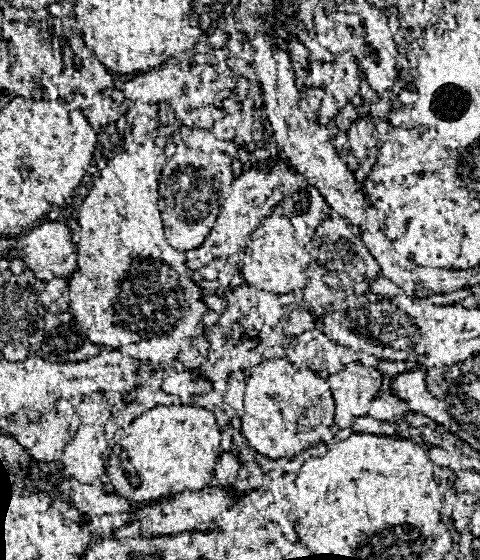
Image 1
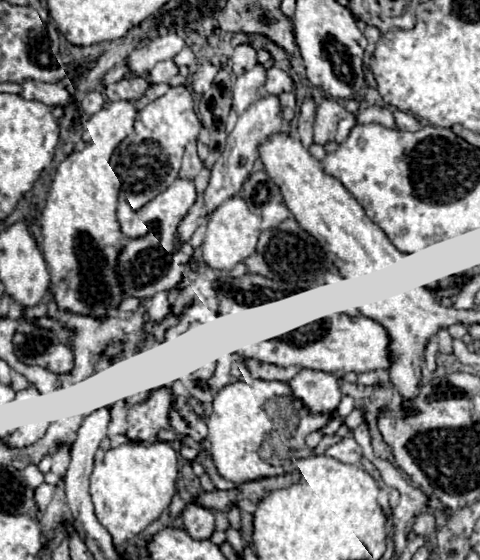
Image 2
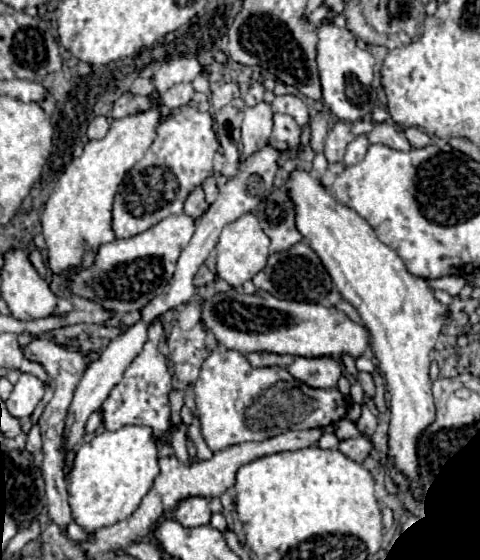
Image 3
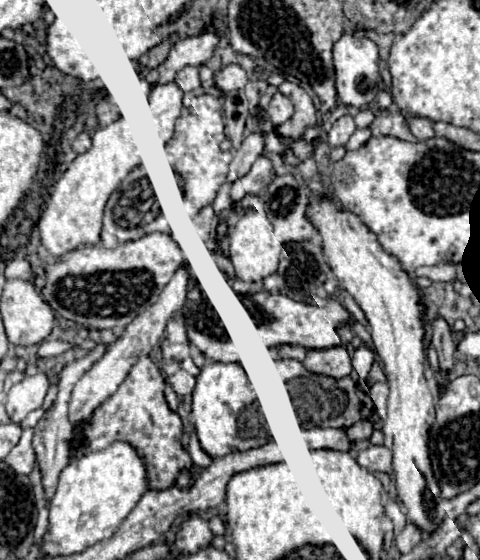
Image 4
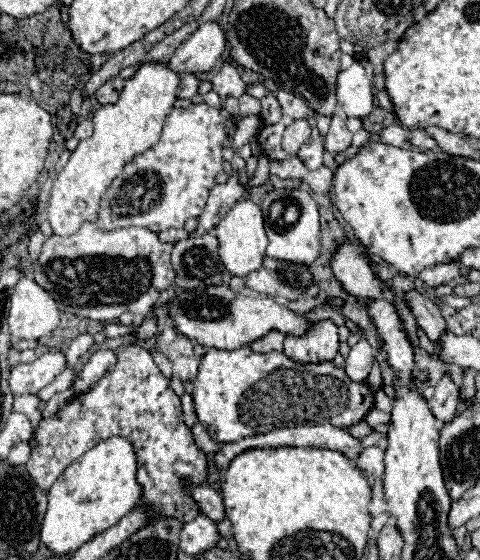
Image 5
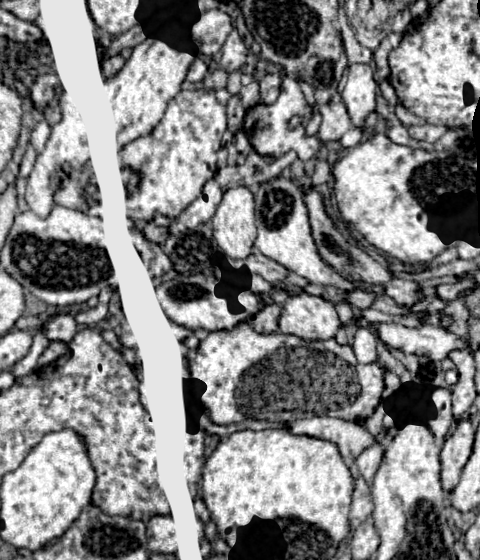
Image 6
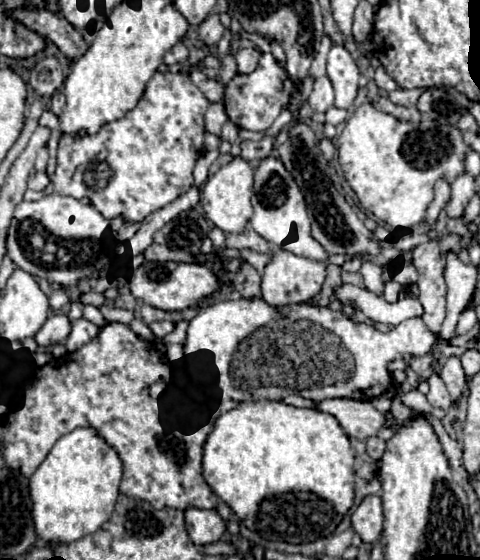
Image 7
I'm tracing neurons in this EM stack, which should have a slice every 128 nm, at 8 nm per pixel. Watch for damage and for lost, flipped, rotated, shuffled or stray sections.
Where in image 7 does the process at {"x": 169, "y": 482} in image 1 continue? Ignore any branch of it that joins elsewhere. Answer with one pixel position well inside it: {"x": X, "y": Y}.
{"x": 76, "y": 489}

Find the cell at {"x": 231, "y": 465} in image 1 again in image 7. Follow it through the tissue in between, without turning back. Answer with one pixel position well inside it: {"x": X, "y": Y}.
{"x": 204, "y": 526}

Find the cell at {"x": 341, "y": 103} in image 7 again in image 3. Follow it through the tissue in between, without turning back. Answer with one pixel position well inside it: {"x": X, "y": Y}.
{"x": 347, "y": 72}

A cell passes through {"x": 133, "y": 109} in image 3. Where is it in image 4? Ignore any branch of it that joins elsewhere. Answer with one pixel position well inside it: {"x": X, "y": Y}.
{"x": 110, "y": 110}

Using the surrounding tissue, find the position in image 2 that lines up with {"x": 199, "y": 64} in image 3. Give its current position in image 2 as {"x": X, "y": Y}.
{"x": 187, "y": 36}

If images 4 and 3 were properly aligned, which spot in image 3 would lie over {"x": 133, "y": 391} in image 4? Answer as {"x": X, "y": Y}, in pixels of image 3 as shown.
{"x": 136, "y": 380}

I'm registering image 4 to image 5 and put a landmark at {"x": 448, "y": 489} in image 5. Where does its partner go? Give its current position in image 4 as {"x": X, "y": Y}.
{"x": 445, "y": 481}

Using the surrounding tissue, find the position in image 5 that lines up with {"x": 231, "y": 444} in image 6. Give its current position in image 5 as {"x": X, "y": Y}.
{"x": 239, "y": 456}

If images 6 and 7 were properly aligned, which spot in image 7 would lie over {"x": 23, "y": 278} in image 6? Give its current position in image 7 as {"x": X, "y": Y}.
{"x": 42, "y": 269}

